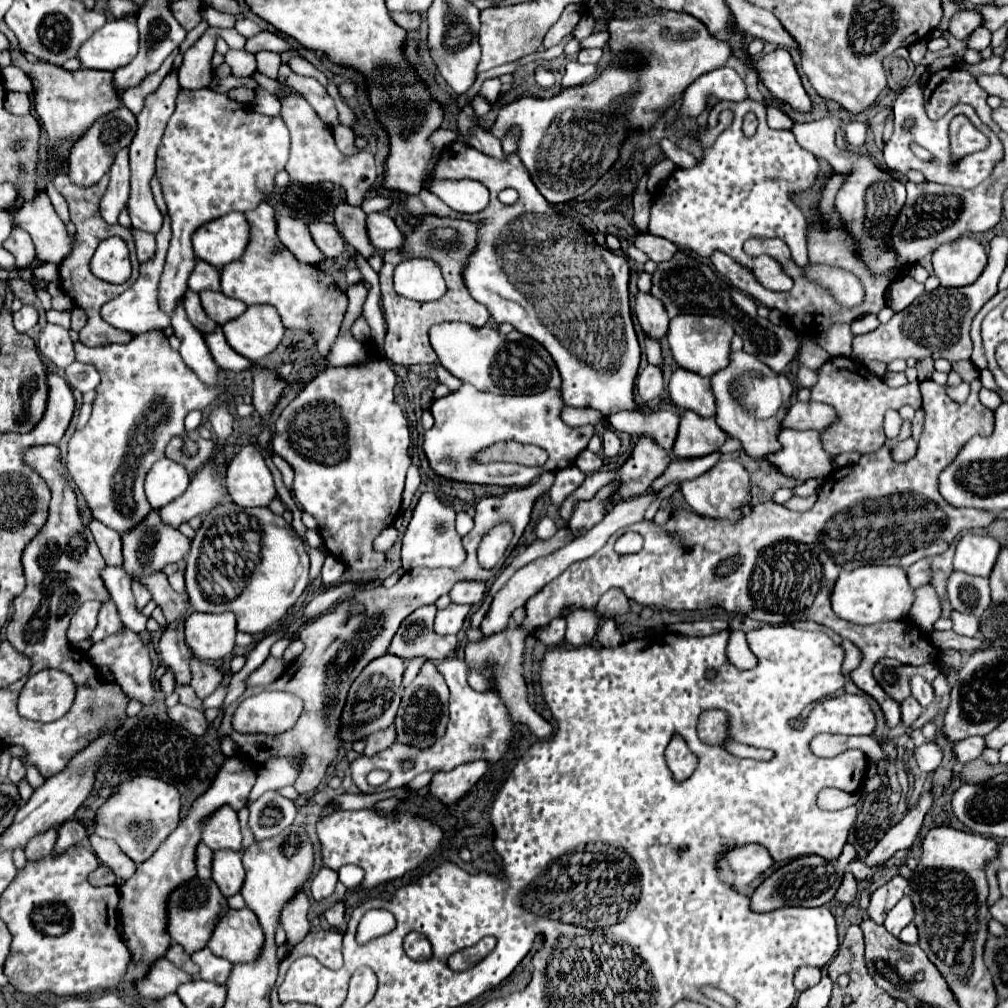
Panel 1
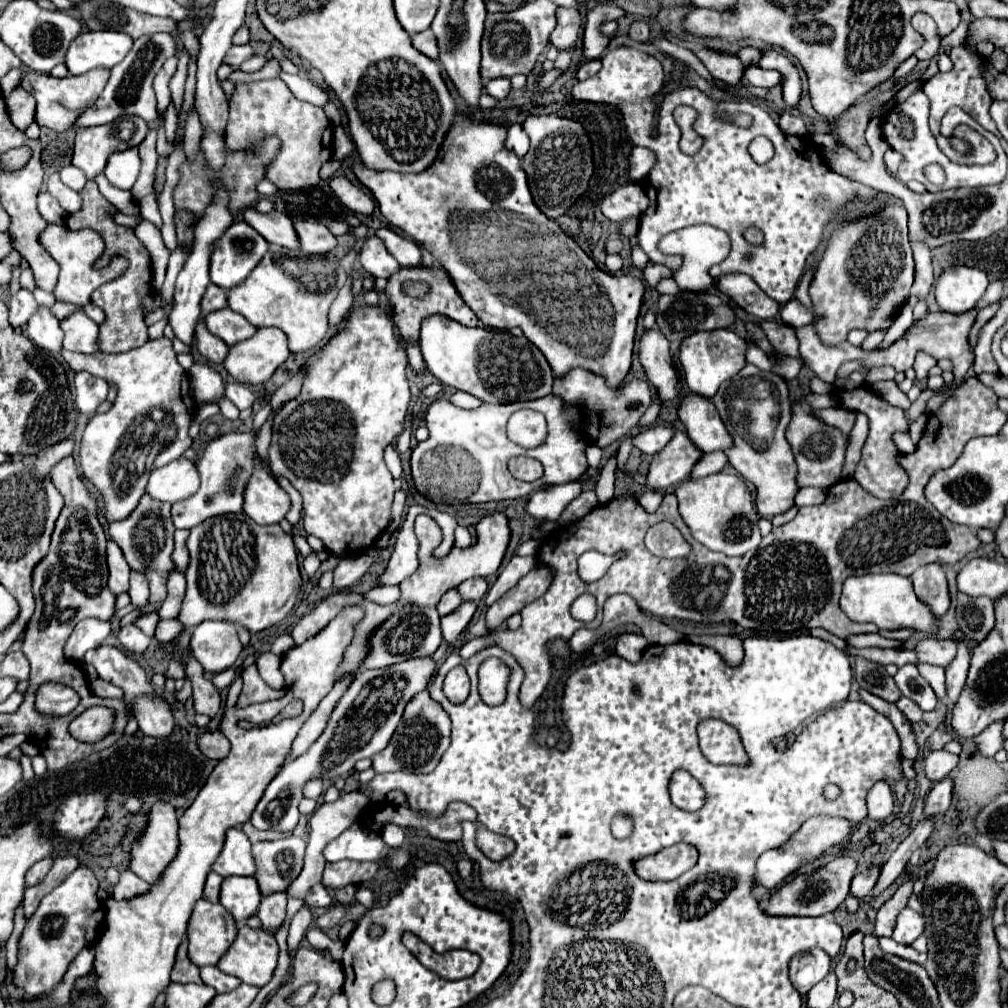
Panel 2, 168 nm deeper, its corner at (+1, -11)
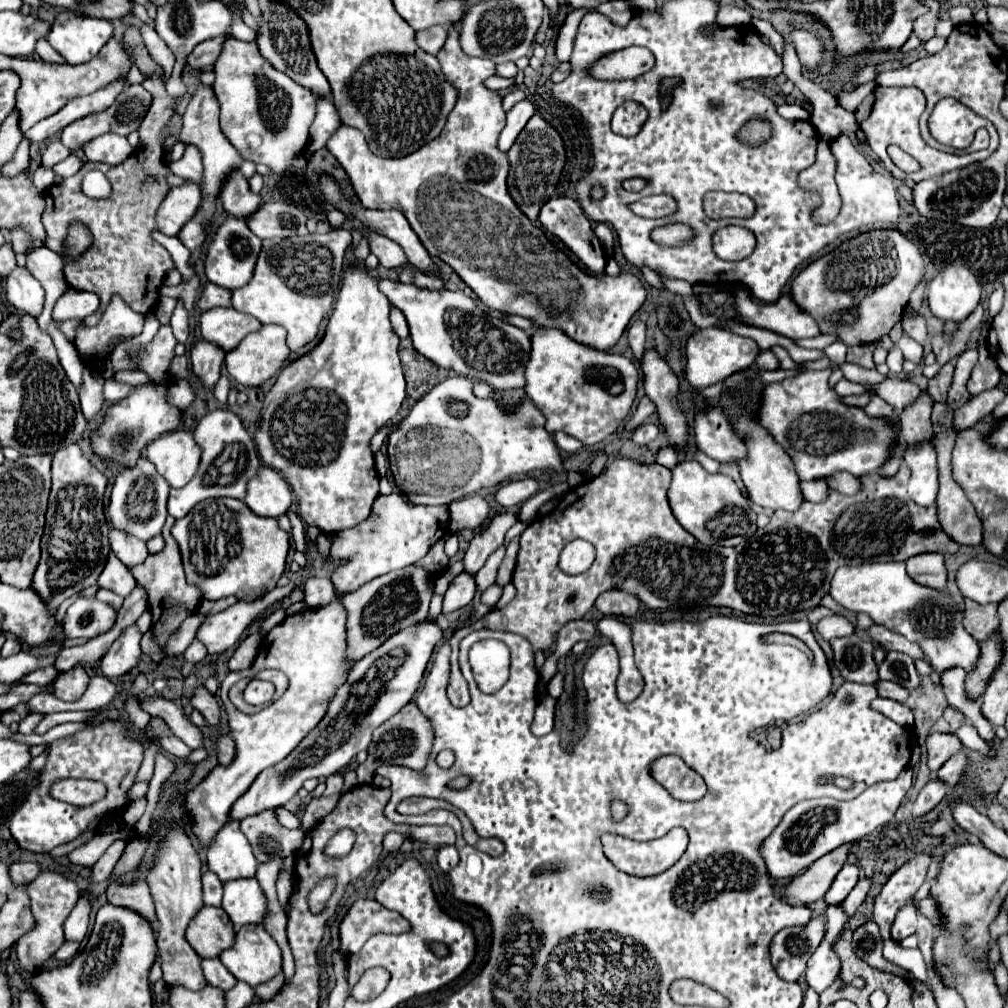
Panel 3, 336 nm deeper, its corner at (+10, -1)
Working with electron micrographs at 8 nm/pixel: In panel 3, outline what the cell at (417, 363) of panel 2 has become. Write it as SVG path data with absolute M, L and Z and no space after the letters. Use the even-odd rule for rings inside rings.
M391 306L391 324L393 324L393 330L401 336L401 338L409 338L409 326L405 322L405 316L403 312L399 312L399 308Z

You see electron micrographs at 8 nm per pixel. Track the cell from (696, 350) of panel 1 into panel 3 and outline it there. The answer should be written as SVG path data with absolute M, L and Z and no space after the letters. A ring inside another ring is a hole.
M701 328L685 344L687 382L693 388L707 388L715 382L725 380L733 372L739 372L739 370L745 370L747 366L751 366L757 354L759 354L759 348L751 338L737 336L725 328Z

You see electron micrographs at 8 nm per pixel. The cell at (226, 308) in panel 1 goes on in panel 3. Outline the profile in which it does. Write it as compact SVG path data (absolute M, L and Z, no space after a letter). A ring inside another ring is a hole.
M211 308L201 314L199 328L205 340L219 344L225 352L233 350L247 334L261 328L259 320L239 314L235 308Z

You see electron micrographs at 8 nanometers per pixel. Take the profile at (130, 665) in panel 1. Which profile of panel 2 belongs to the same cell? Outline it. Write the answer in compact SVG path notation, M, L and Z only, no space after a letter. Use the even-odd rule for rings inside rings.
M144 696L136 700L134 710L138 726L146 736L164 740L174 734L174 718L172 710L166 706L166 700Z

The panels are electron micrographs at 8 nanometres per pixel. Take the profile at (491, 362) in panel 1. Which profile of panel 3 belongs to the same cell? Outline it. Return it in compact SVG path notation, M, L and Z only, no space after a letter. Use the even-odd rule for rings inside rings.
M379 280L379 290L405 314L413 346L427 360L443 370L485 382L495 392L525 388L525 366L531 354L531 332L507 324L499 312L483 310L477 302L461 292L431 292L393 280Z

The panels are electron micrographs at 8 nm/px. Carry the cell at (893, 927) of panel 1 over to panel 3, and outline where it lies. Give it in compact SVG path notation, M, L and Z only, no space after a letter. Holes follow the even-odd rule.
M907 904L895 916L895 922L891 928L891 938L899 942L899 940L907 938L909 934L913 934L915 928L917 928L917 908L913 904Z

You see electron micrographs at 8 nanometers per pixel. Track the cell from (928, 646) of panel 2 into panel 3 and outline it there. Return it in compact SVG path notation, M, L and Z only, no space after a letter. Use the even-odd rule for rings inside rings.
M873 626L873 628L869 630L869 634L871 634L871 638L873 638L877 644L881 644L885 650L901 650L901 652L909 654L913 660L923 658L923 650L919 648L919 644L907 640L907 638L901 636L899 632L895 634L895 632L889 630L889 628Z

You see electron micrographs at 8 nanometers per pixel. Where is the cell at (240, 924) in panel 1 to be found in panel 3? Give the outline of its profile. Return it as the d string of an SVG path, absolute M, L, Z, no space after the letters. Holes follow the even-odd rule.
M247 924L235 932L235 944L219 960L231 974L249 986L263 984L281 972L281 948L261 924Z

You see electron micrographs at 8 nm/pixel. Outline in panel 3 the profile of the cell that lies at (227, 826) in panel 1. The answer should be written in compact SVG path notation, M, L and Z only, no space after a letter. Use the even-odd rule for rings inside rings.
M227 822L207 848L209 870L219 876L219 880L253 878L257 872L257 860L253 850L239 830L239 822Z

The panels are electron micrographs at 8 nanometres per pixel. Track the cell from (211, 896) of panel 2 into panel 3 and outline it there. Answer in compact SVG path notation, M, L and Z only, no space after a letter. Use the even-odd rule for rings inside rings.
M209 870L201 876L201 880L203 880L203 902L209 904L209 906L219 906L221 904L221 896L223 896L221 880Z

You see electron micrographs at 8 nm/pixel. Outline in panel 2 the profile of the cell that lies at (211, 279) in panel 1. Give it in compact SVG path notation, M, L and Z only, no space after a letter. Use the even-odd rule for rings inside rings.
M210 284L204 298L202 298L202 314L210 314L210 312L216 312L216 310L222 310L228 306L228 298L226 298L226 292L220 290L218 286Z

